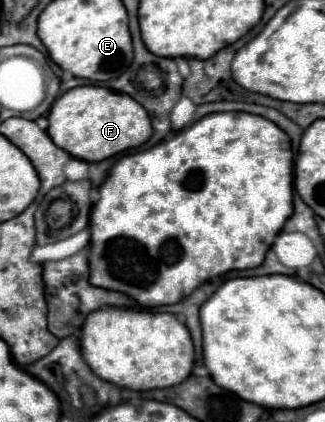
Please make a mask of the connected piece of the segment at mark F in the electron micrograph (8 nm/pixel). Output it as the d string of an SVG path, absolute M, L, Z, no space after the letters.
M82 85L56 99L48 113L48 135L60 149L76 159L102 161L146 143L152 135L152 125L146 109L130 95L106 87Z

